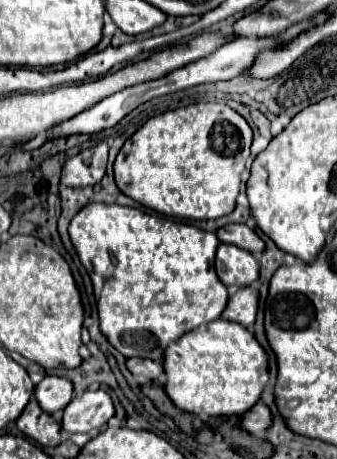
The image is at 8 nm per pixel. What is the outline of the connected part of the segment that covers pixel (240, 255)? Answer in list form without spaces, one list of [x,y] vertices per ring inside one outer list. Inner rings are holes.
[[[220,243],[216,250],[216,273],[226,287],[248,287],[258,279],[258,261],[244,249]]]

